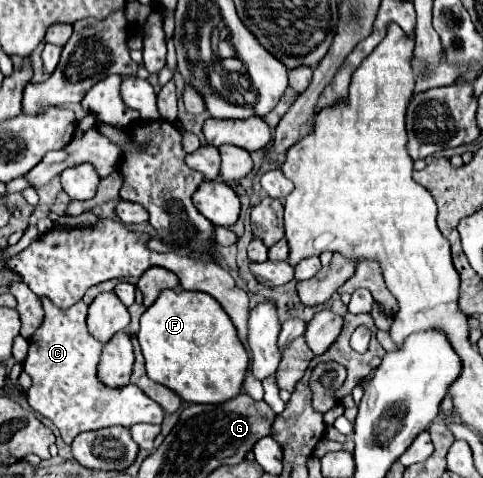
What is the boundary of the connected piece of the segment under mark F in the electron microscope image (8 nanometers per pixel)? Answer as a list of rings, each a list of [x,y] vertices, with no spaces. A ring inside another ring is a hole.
[[[165,289],[157,297],[157,301],[141,315],[141,329],[137,333],[147,375],[173,389],[183,401],[189,403],[225,403],[241,393],[241,383],[245,377],[245,371],[249,367],[249,355],[245,347],[241,345],[235,325],[231,323],[229,315],[223,311],[223,307],[201,291],[185,291],[185,289]]]

